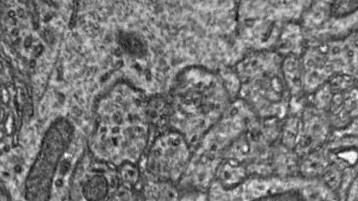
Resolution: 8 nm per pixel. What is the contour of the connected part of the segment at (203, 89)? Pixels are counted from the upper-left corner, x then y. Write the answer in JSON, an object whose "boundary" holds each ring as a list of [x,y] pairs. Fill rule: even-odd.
{"boundary":[[[198,66],[189,67],[179,75],[177,84],[170,93],[171,128],[180,132],[188,145],[195,149],[205,133],[220,119],[230,102],[228,91],[216,72]]]}

